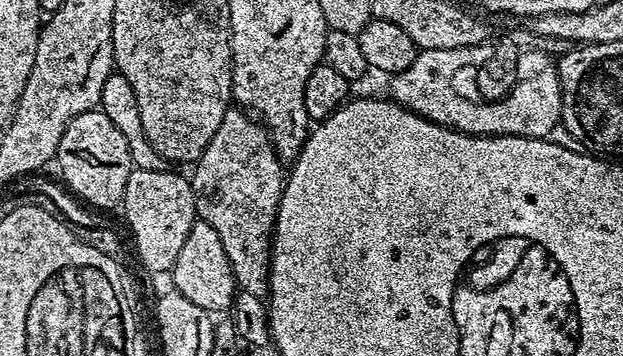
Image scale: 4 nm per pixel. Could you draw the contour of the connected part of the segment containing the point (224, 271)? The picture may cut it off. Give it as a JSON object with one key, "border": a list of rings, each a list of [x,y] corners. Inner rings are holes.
{"border":[[[196,220],[179,251],[179,259],[175,259],[171,270],[172,288],[182,293],[195,307],[207,310],[211,315],[225,315],[233,308],[233,298],[238,292],[237,280],[233,277],[231,263],[227,259],[227,251],[223,251],[223,243],[219,235],[215,235],[215,227],[203,220]]]}

